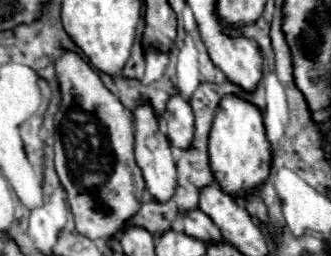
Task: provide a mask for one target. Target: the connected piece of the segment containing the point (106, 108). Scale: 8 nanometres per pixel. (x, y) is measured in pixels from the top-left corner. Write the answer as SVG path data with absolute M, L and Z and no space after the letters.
M63 51L55 61L55 73L61 89L61 105L55 115L55 169L75 217L75 227L89 239L113 237L125 227L143 201L143 173L133 157L133 115L103 85L97 71L75 51Z

